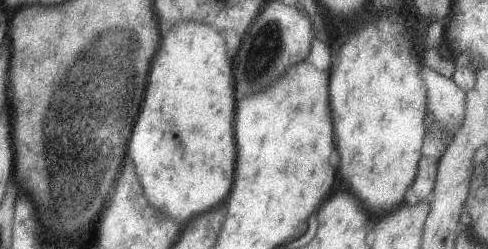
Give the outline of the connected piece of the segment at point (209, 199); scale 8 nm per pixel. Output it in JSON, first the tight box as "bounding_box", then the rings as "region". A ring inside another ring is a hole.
{"bounding_box":[129,20,235,225],"region":[[[185,20],[161,30],[161,43],[152,57],[147,89],[145,89],[145,117],[137,121],[133,139],[129,141],[129,157],[141,173],[145,195],[158,212],[177,220],[181,225],[225,203],[233,185],[235,169],[235,79],[229,61],[226,37],[211,24]],[[193,127],[199,129],[193,143]]]}

